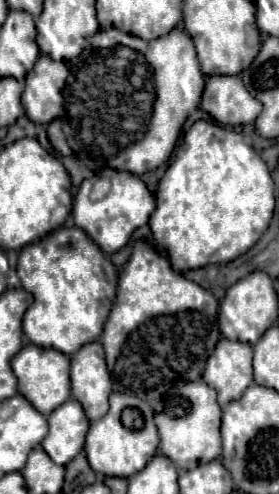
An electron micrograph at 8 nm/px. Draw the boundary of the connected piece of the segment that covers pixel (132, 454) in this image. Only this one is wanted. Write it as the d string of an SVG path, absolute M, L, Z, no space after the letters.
M118 392L110 396L108 414L90 424L84 446L86 458L94 472L120 478L128 478L140 472L156 450L158 450L158 430L154 426L154 410L144 400L138 400L138 396L122 396Z

